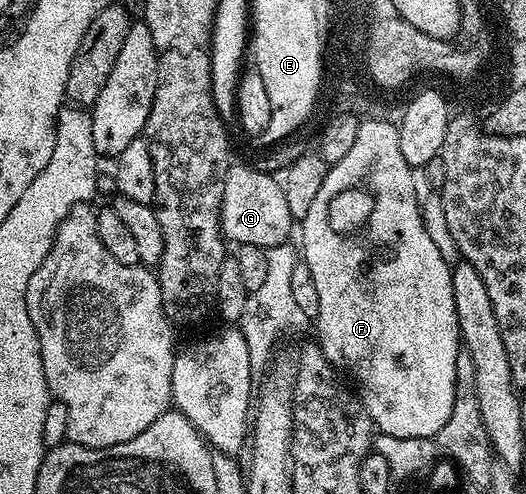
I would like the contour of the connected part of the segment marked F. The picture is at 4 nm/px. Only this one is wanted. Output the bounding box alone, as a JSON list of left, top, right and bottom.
[299,117,463,439]

